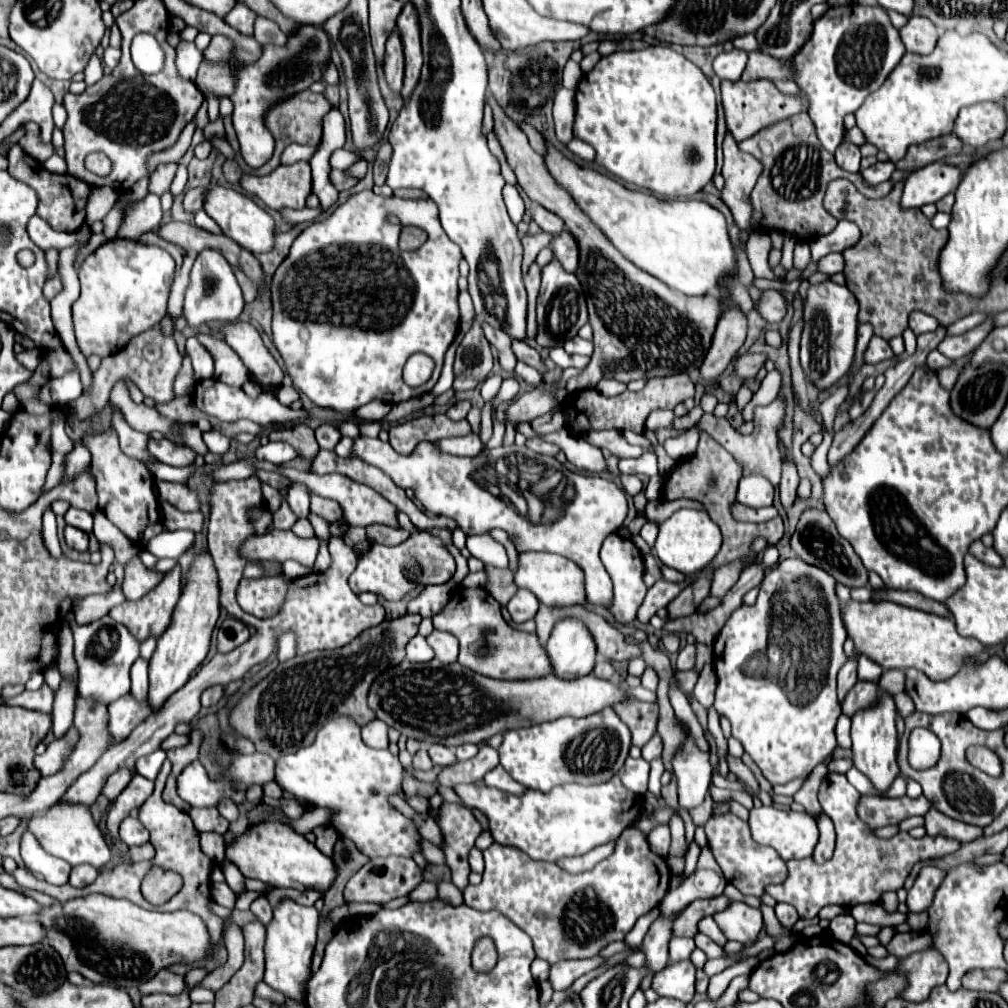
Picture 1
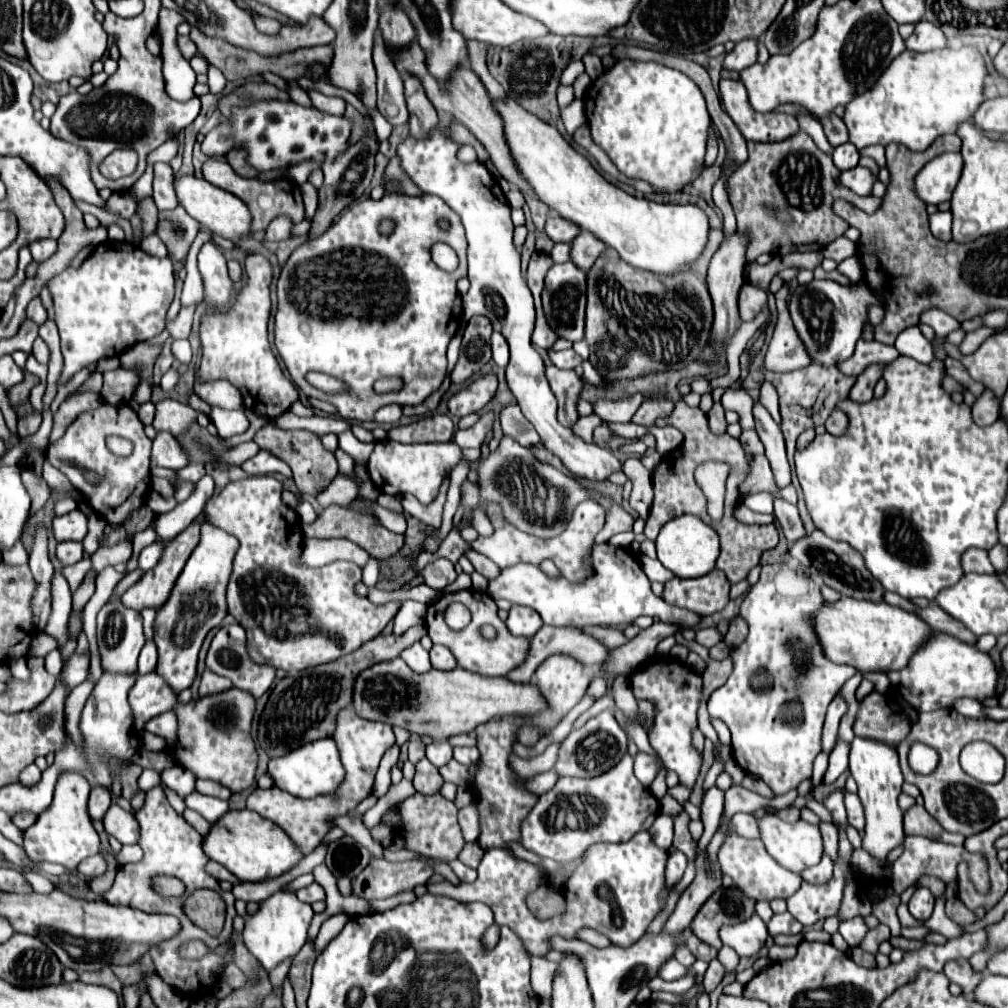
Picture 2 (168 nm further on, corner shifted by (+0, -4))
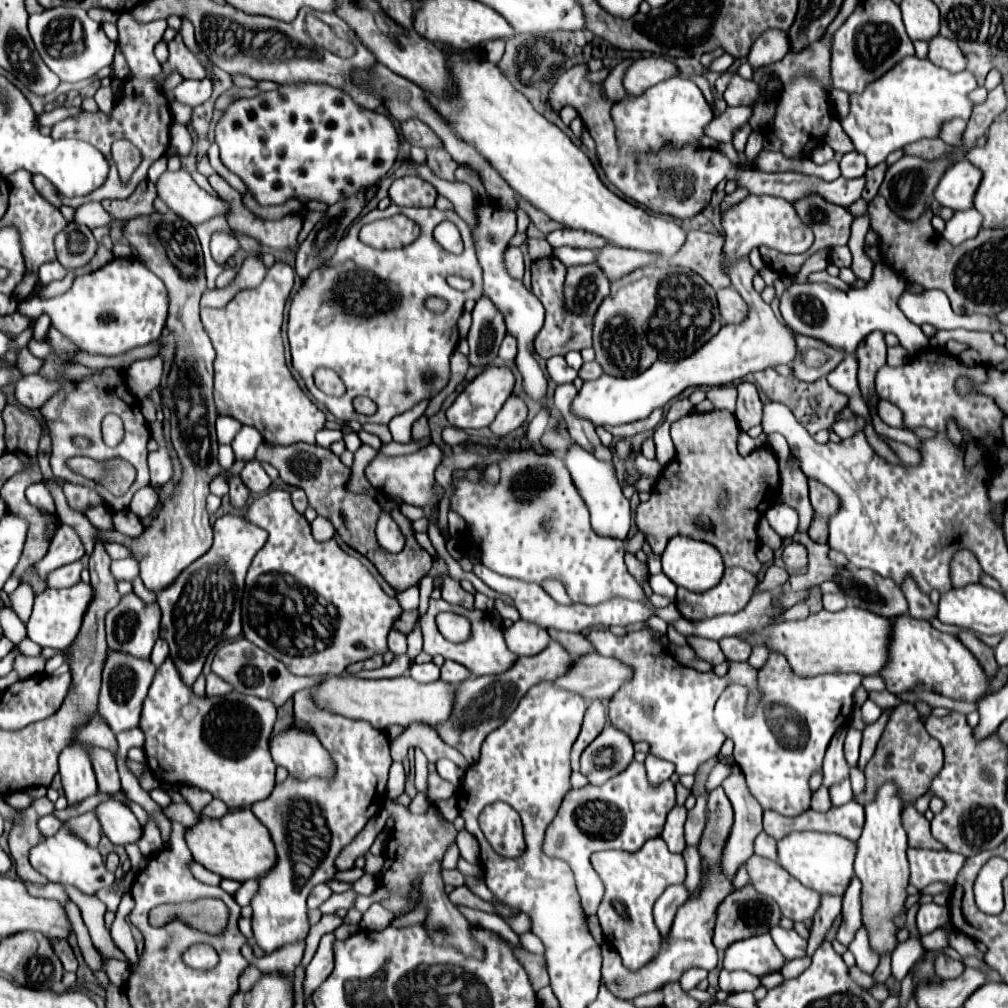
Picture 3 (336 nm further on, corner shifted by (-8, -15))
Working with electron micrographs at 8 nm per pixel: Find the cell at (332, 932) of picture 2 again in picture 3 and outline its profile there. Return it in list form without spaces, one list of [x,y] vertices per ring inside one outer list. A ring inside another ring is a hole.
[[[325,934],[319,942],[319,948],[313,956],[313,960],[309,962],[307,970],[305,970],[305,980],[303,980],[303,992],[305,992],[305,1000],[327,980],[327,976],[333,970],[333,942],[335,936],[333,934]]]

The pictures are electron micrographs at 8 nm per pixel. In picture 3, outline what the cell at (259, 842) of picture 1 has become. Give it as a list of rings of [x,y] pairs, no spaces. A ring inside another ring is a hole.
[[[249,808],[227,812],[221,820],[209,820],[207,816],[199,816],[197,824],[187,828],[185,842],[195,862],[203,864],[207,870],[219,874],[221,878],[231,878],[237,882],[261,878],[269,868],[275,866],[277,860],[269,832]]]

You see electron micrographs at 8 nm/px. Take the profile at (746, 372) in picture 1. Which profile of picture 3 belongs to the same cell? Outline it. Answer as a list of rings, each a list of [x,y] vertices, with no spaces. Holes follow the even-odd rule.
[[[797,334],[797,358],[793,360],[791,368],[799,380],[813,382],[821,376],[827,376],[845,356],[839,348],[825,344],[823,340],[809,338]]]

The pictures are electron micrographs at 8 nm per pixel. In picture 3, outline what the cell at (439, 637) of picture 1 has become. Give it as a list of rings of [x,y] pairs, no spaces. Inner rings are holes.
[[[445,660],[445,664],[441,666],[441,680],[449,682],[449,684],[459,684],[459,682],[467,680],[469,676],[471,676],[471,672],[453,660]]]

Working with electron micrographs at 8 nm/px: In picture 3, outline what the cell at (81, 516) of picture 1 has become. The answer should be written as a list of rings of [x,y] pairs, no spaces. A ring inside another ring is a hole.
[[[63,524],[57,530],[57,536],[53,538],[53,542],[49,546],[49,552],[33,568],[41,578],[45,578],[49,572],[79,560],[83,554],[85,554],[85,550],[83,550],[79,536],[75,534],[75,530],[71,526]]]

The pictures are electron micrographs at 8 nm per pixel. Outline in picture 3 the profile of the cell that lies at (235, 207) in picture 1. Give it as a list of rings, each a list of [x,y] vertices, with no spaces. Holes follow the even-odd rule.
[[[165,170],[155,186],[157,186],[157,196],[169,206],[169,210],[185,218],[189,224],[201,224],[215,214],[221,216],[227,214],[225,202],[201,190],[193,182],[187,170],[177,170],[177,172]]]

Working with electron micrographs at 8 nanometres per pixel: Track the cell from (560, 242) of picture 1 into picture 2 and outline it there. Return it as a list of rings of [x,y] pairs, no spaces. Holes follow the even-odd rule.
[[[581,231],[581,233],[571,241],[571,253],[569,253],[569,257],[571,257],[571,261],[573,261],[579,269],[587,271],[587,269],[595,263],[595,259],[599,257],[599,253],[601,253],[603,249],[605,249],[605,245],[603,245],[593,233]]]

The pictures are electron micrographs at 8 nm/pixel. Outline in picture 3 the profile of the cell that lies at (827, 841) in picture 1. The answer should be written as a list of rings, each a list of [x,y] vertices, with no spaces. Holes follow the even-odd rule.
[[[823,896],[821,908],[815,916],[813,928],[811,928],[811,936],[809,936],[809,946],[807,946],[807,956],[813,956],[813,952],[821,946],[821,942],[825,940],[825,934],[829,932],[833,920],[841,914],[841,898],[837,896]]]

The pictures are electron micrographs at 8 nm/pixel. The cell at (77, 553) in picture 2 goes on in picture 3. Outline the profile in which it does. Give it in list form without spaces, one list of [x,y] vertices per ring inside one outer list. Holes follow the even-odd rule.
[[[73,562],[69,566],[63,566],[63,568],[57,568],[53,570],[49,576],[47,576],[47,588],[65,588],[65,586],[73,586],[77,584],[81,578],[83,566],[81,562]]]

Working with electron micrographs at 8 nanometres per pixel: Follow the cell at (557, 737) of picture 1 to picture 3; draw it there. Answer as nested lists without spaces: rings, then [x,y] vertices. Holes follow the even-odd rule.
[[[605,728],[585,748],[581,756],[581,774],[585,774],[591,784],[603,784],[605,780],[623,772],[631,760],[633,760],[631,738],[617,728]]]

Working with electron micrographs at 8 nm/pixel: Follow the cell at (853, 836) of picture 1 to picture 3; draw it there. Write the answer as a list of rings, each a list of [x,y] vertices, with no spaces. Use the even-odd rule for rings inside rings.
[[[909,848],[907,860],[911,866],[909,884],[913,884],[917,890],[923,890],[925,886],[939,882],[939,880],[953,886],[957,874],[965,862],[965,856],[953,854],[947,850],[937,852],[937,850]]]

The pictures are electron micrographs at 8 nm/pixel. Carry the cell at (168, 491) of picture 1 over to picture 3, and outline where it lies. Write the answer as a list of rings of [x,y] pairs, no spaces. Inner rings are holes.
[[[147,486],[147,488],[141,488],[135,496],[133,496],[133,502],[129,504],[129,510],[133,510],[139,518],[147,518],[155,512],[155,508],[159,506],[159,498],[157,498],[157,492]]]

